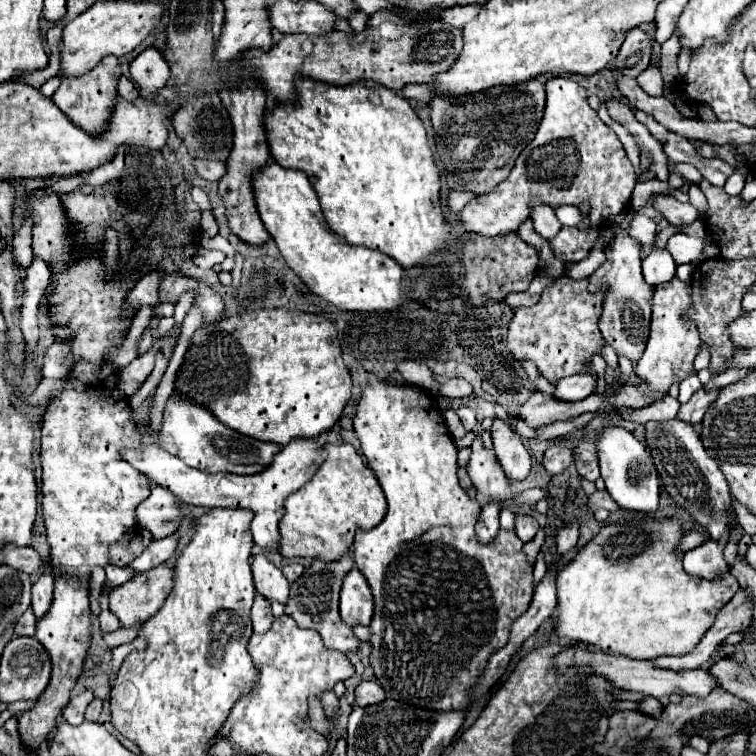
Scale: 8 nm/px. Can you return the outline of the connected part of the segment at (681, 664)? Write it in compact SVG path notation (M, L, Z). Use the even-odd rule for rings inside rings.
M738 591L732 601L718 613L716 623L704 633L702 641L694 651L682 657L658 657L654 663L662 669L672 669L672 671L684 671L684 669L700 669L704 667L718 645L736 631L746 631L752 625L752 607L754 607L754 597L750 591Z

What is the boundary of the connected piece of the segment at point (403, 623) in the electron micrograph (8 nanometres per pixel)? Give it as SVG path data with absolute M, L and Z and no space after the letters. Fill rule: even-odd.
M372 379L368 383L368 387L364 389L364 397L358 405L358 413L354 417L354 431L362 443L362 453L368 459L368 465L372 467L372 471L376 473L376 479L386 495L388 501L388 513L384 517L384 521L380 525L376 525L370 531L356 531L356 539L354 539L354 563L360 569L360 573L366 577L372 597L374 597L374 615L370 621L370 665L374 669L374 675L378 679L378 683L382 685L382 689L386 691L386 695L390 699L396 699L400 703L408 703L414 705L418 709L430 709L430 711L462 711L468 707L470 703L470 693L474 689L474 683L482 677L482 673L486 671L486 663L488 657L502 649L508 643L510 637L510 629L514 619L518 619L528 607L530 607L530 599L534 593L534 577L532 577L532 563L528 561L526 553L522 551L522 541L516 537L514 531L500 529L498 535L488 545L480 543L476 533L474 533L474 525L480 517L480 503L476 499L470 499L468 493L460 487L458 483L458 463L456 463L456 445L452 443L452 437L446 429L442 411L436 403L436 399L420 387L408 387L408 385L388 385L384 381L376 381Z

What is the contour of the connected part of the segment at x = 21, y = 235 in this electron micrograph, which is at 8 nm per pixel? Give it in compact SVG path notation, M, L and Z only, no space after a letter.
M24 219L22 227L18 229L16 237L14 237L14 259L20 261L20 265L24 269L30 267L32 263L32 221L30 219Z

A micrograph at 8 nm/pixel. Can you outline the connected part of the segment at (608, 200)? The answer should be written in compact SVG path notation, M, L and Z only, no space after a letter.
M564 77L548 79L544 87L546 111L534 141L522 151L506 181L502 181L490 195L472 197L458 213L456 221L462 223L464 231L480 233L484 237L516 231L520 223L530 217L528 201L536 195L550 207L580 205L588 201L592 205L590 221L594 225L602 225L608 217L628 209L638 177L616 133L604 125L598 113L588 105L586 89Z

